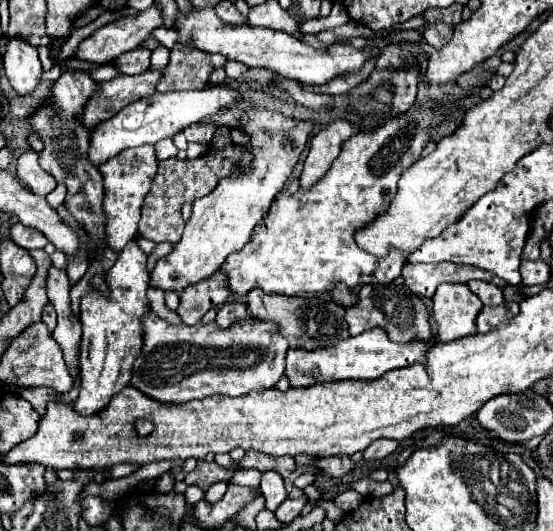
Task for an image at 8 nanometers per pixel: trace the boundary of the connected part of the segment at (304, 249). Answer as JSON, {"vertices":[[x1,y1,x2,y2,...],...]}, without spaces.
{"vertices":[[426,98,426,100,418,100,408,112,404,112,402,116,398,116,398,118,394,118,394,120,388,120,388,122,386,122,382,128,378,128,376,132,368,132,368,134,360,132,360,134,350,136,350,138,342,144,342,150,340,150,338,158,332,162,332,166,328,168,328,172,326,172,326,174,324,174,312,188,308,188,308,190,302,190,302,188,300,188,296,194,290,194,290,192,286,192,286,190,278,192,276,198,274,198,274,202,272,202,272,208,270,208,268,216,266,216,266,218,262,220,262,224,256,228,256,232,254,232,254,240,252,240,250,244,246,244,244,250,240,250,240,252,234,256,234,260,226,260,226,262,222,264,220,270,226,274,228,288,230,288,234,294,248,294,250,290,260,288,260,290,264,290,264,292,268,292,268,294,296,296,296,294,300,294,300,292,324,292,324,290,330,290,330,288,334,286,336,280,342,280,344,284,348,284,348,288,358,288,358,286,364,286,364,284,388,284,388,282,392,282,396,276,400,276,400,272,402,272,402,264,404,264,404,254,402,254,402,252,390,252,386,258,376,258,376,256,372,256,372,254,366,254,364,250,356,248,356,242,354,242,354,230,358,230,360,226,368,224,370,220,374,220,376,216,380,216,382,212,386,212,388,202,390,202,390,196,396,194,396,184,398,184,402,172,404,172,406,168,410,168,410,166,420,158,420,152,424,150,426,142,430,140,430,134,428,134,430,126,442,122,442,110,432,110,432,108,436,108,436,106,444,106,444,104,430,102,428,98]]}

